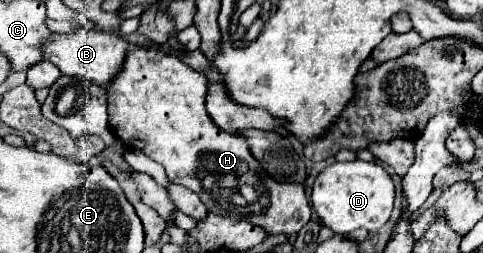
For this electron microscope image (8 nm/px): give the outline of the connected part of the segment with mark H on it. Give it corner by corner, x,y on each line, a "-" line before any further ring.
132,47
126,53
120,73
108,81
108,115
110,115
110,131
126,149
140,149
156,163
164,165
166,175
172,183
182,183
186,189
194,191
210,213
222,217
242,217
260,225
268,231
268,235
278,233
298,233
312,215
308,199
304,195
304,185
300,183
278,183
270,179
260,163
252,157
248,143
242,135
226,133
212,123
206,113
206,91
208,81
206,75
194,71
190,65
180,61
178,57
164,53
160,47

